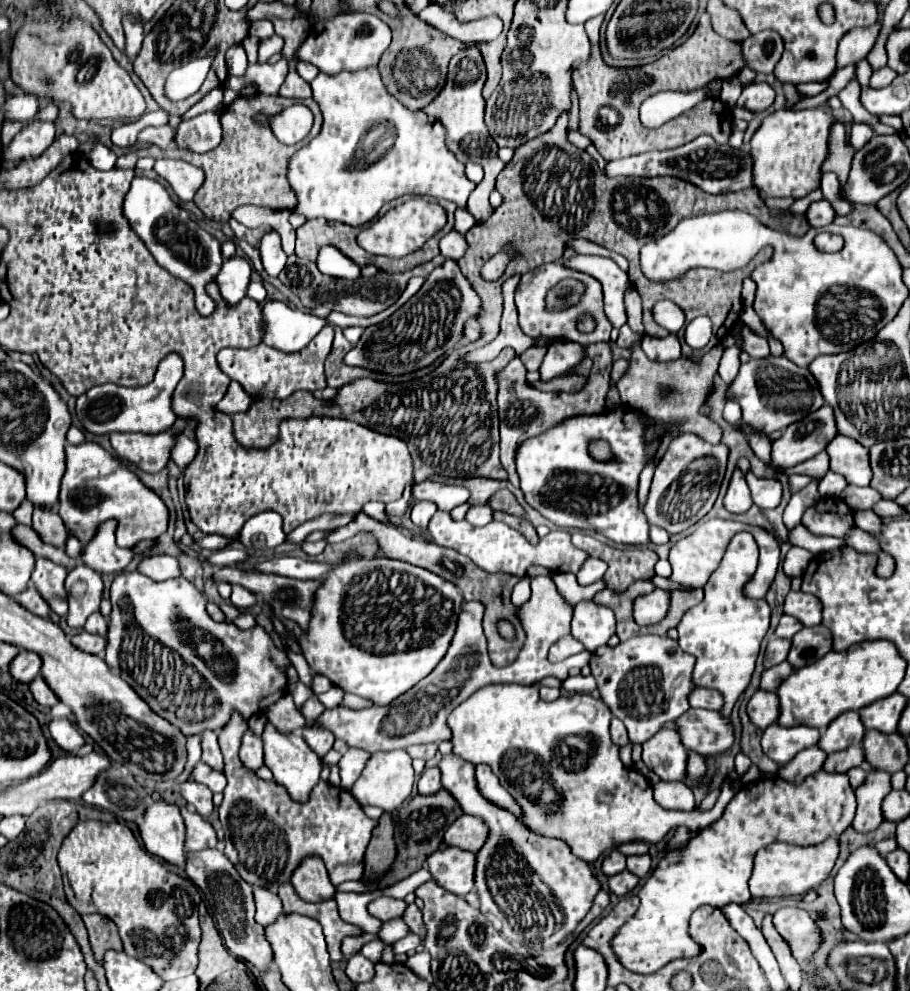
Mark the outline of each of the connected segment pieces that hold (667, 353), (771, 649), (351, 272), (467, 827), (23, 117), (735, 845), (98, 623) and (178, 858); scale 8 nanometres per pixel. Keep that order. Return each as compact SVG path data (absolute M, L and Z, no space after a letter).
M646 335L642 339L641 347L648 355L648 359L652 359L652 361L674 361L682 356L681 344L678 343L676 335L668 335L664 338Z
M770 639L766 653L764 653L764 667L774 667L786 659L790 651L790 641L788 639Z
M331 245L320 249L316 265L322 273L330 277L340 277L340 279L358 279L360 277L360 267Z
M462 815L444 833L444 843L448 847L460 847L464 851L476 853L484 845L486 837L488 837L488 827L484 825L482 819L472 815Z
M8 95L6 105L3 105L4 118L14 121L27 121L32 119L38 111L38 101L34 95L12 97Z
M818 771L806 777L802 785L792 785L780 777L762 777L758 781L742 785L740 791L734 795L734 799L726 805L718 821L700 829L696 837L688 841L686 847L678 849L678 853L676 849L668 851L666 857L658 861L656 869L638 891L640 897L638 911L626 925L622 925L622 929L618 929L618 933L610 941L614 955L618 957L622 967L638 975L650 975L674 959L682 959L682 957L690 959L698 955L700 945L694 943L694 939L688 933L690 915L694 913L694 909L702 905L722 909L730 903L738 903L738 905L748 903L750 901L748 879L752 873L752 859L760 847L766 847L776 841L794 843L794 845L818 845L826 837L840 837L850 827L854 819L854 811L856 811L856 797L850 783L846 781L846 773Z
M94 613L88 617L86 625L84 625L84 631L88 633L94 633L94 635L100 635L100 637L106 637L108 633L108 623L104 621L104 617L100 613Z
M166 801L152 803L144 813L140 835L148 853L160 857L170 865L184 867L186 827L178 805Z

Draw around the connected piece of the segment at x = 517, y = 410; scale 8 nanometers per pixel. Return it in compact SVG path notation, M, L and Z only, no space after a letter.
M518 357L512 359L504 369L500 369L496 373L496 379L498 379L498 415L500 415L500 461L502 461L504 469L508 471L508 479L510 479L510 483L514 487L518 487L518 475L516 475L516 465L514 465L516 447L526 439L544 433L546 429L550 429L552 425L556 425L564 417L606 411L604 399L606 399L606 393L612 387L610 373L594 373L594 371L590 371L586 385L578 393L540 391L540 389L532 387L526 381L524 365L522 365L522 361Z

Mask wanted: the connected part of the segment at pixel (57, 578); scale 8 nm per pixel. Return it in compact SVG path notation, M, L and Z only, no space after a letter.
M36 559L36 567L32 573L32 583L38 587L38 593L46 599L50 609L58 615L68 613L68 601L66 601L66 591L64 591L64 579L68 571L50 559Z

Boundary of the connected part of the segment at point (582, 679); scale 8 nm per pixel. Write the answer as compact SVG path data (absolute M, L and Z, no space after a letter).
M577 675L565 679L562 682L561 689L567 692L588 692L597 689L597 684L592 675Z

